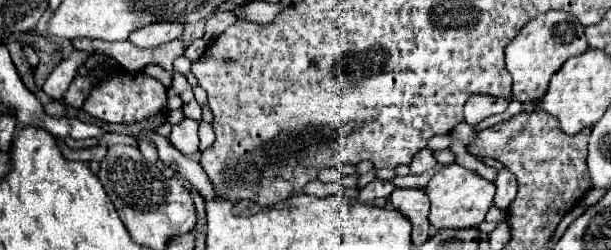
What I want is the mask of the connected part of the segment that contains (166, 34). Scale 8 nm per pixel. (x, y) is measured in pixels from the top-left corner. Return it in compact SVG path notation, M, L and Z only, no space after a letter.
M167 22L149 24L139 30L133 30L129 36L129 42L139 48L155 48L155 46L161 46L165 42L179 38L181 30L183 30L181 24L167 24Z

